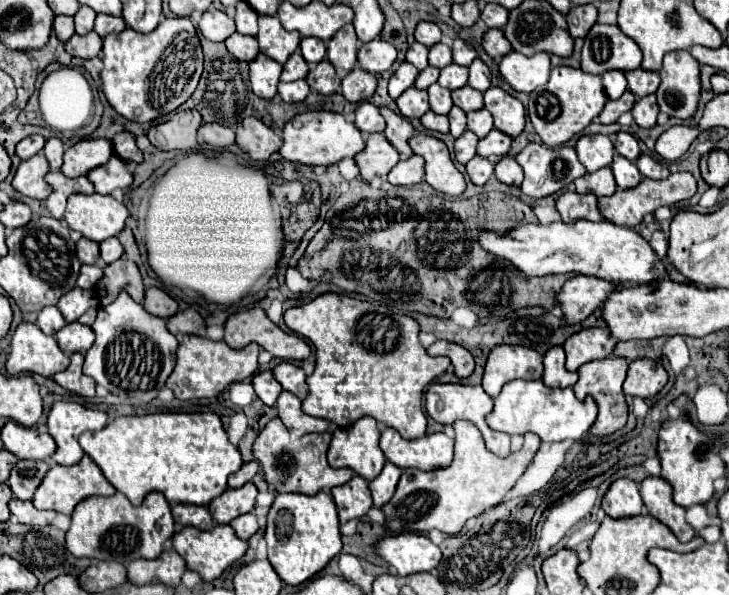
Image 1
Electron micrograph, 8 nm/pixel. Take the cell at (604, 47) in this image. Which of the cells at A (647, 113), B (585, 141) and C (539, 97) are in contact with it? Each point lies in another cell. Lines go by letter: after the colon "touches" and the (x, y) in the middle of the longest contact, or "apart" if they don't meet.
A: apart
B: apart
C: touches (589, 73)

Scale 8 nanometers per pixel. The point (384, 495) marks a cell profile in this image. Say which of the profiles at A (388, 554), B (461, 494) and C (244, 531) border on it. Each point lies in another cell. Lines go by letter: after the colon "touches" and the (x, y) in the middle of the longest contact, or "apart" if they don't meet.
A: apart
B: touches (394, 493)
C: apart

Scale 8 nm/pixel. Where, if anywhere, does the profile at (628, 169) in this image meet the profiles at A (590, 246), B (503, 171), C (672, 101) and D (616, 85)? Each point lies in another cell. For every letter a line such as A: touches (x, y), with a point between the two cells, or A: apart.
A: apart
B: apart
C: apart
D: apart

